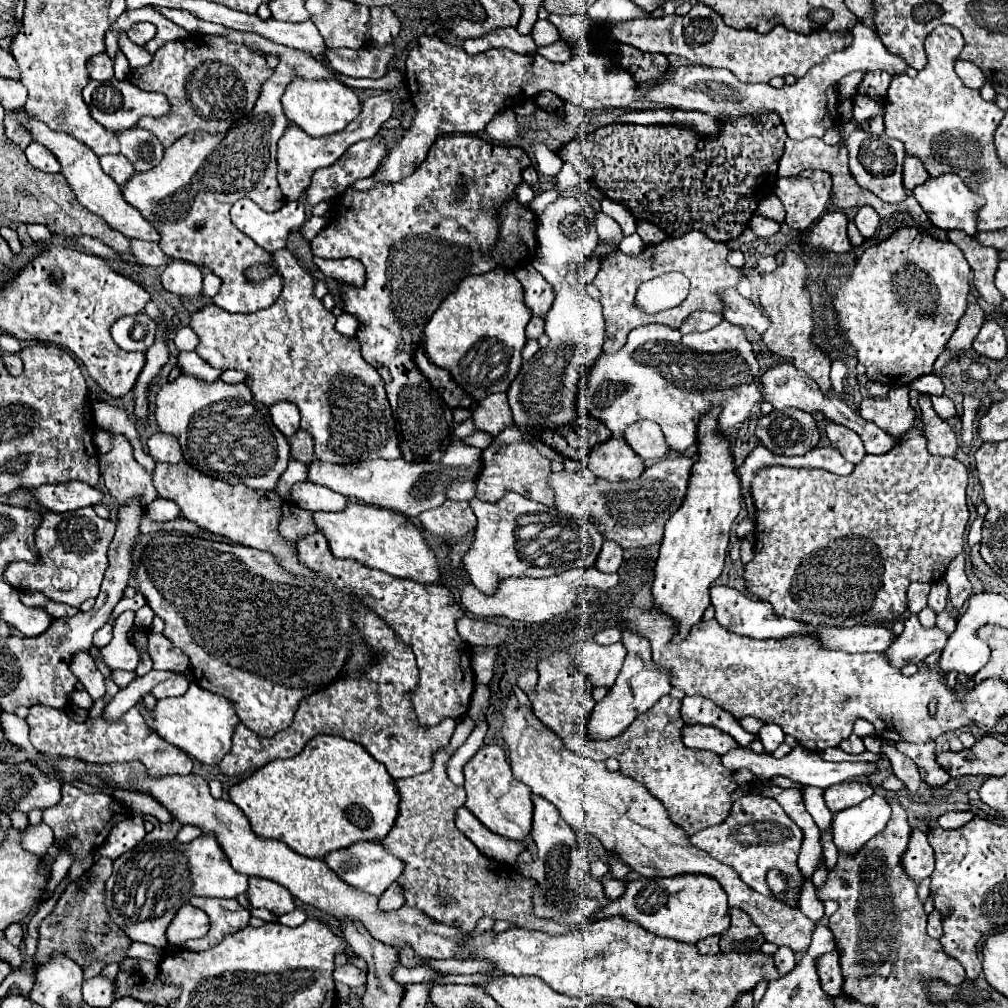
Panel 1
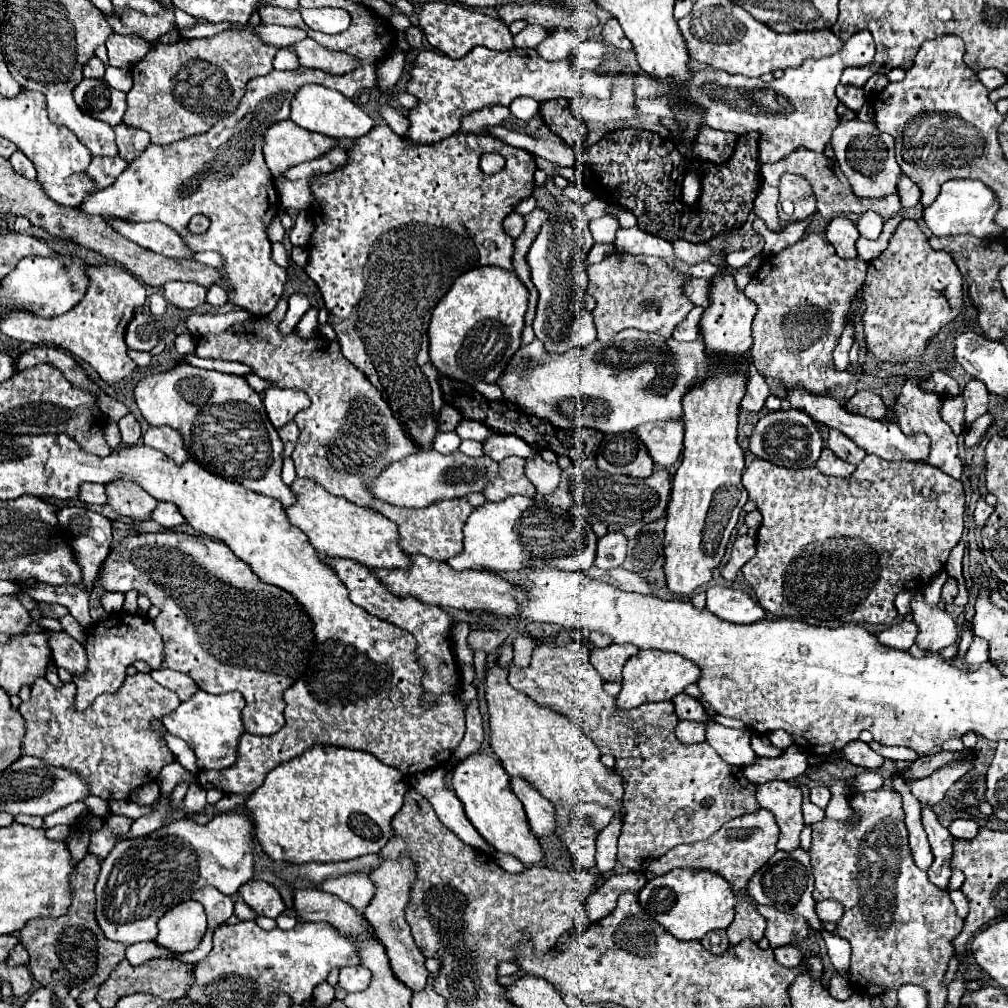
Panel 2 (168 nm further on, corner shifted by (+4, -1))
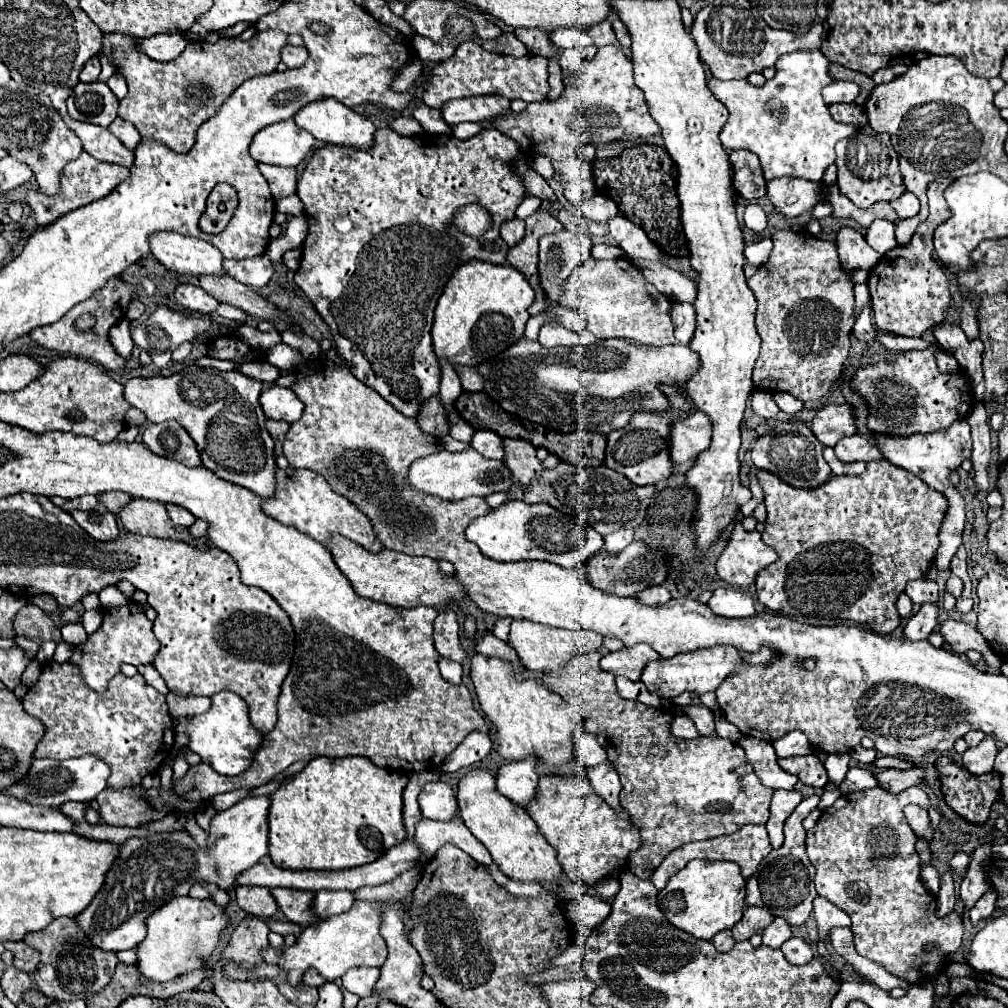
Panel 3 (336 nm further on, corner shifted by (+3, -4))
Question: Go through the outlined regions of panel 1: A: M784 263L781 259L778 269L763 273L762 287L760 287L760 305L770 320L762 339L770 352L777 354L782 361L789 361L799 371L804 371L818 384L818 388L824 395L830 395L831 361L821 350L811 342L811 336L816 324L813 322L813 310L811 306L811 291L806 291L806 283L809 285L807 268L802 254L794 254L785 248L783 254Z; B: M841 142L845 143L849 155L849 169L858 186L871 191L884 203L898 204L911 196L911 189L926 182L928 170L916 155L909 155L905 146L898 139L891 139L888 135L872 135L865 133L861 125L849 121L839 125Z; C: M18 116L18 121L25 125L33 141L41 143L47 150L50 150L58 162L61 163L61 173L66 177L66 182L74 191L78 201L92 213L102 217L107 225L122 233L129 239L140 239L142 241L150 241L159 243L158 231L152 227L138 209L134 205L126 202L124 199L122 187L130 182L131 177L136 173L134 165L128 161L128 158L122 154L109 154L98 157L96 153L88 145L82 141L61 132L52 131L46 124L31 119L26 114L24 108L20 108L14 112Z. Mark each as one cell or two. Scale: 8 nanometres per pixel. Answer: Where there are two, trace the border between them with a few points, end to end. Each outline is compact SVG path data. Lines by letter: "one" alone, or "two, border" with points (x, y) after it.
A: one
B: two, border (906, 153), (902, 164), (902, 184), (909, 191)
C: two, border (99, 157), (98, 161), (101, 168), (121, 187)

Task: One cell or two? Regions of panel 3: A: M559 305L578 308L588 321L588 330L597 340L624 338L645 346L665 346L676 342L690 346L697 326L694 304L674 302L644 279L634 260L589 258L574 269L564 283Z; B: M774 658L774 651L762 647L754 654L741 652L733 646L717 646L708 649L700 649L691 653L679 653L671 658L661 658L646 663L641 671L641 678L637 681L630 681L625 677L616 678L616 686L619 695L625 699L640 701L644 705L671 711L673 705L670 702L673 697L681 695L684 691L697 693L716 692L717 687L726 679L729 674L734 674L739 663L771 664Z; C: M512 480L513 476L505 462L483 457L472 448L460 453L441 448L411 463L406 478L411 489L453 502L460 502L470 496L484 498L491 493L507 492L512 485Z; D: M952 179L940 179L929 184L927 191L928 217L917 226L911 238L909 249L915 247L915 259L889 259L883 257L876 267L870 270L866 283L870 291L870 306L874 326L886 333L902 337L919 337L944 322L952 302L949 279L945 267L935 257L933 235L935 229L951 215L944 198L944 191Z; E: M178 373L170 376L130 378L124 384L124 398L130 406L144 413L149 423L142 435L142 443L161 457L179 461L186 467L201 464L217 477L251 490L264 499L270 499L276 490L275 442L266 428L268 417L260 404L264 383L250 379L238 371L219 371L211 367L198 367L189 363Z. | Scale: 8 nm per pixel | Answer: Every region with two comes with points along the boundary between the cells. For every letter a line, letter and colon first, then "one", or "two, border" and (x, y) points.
A: two, border (674, 302), (670, 307), (670, 318), (676, 341)
B: two, border (639, 680), (651, 693), (669, 700)
C: one
D: one
E: two, border (149, 423), (173, 419), (194, 441), (202, 463)

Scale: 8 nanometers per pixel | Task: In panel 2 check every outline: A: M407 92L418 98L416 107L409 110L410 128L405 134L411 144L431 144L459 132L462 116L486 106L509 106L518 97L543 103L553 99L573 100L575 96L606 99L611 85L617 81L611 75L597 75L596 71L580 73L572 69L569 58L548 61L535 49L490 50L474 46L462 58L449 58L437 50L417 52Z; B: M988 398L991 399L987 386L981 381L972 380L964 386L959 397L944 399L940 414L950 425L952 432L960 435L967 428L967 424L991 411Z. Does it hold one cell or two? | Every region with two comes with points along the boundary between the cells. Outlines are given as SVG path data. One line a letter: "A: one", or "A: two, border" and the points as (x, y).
A: one
B: two, border (960, 395), (964, 401), (964, 419), (967, 423)

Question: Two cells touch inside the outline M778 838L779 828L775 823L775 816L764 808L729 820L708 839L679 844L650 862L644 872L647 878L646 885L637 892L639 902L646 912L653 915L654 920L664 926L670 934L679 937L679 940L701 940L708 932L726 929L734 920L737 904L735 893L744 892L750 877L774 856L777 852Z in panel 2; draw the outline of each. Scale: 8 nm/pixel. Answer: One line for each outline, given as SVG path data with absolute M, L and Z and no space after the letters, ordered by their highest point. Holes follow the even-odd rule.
M764 808L757 812L738 816L724 824L722 829L715 832L706 840L689 844L679 844L669 852L662 854L650 862L644 872L647 881L662 876L674 868L708 869L717 872L733 887L735 892L744 892L750 877L766 864L777 852L779 828L775 823L775 816Z
M674 868L646 881L637 893L642 908L679 940L701 940L708 932L726 929L734 920L736 892L723 876L712 870Z

